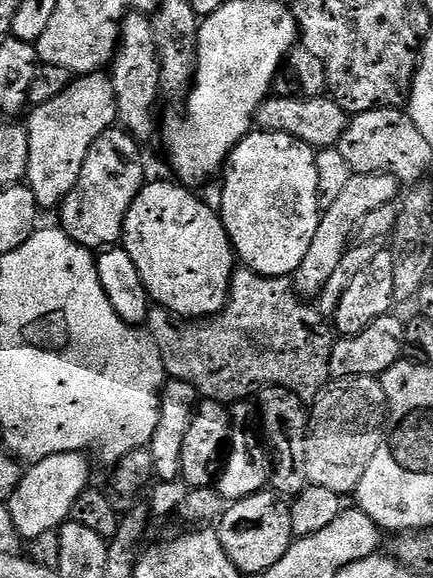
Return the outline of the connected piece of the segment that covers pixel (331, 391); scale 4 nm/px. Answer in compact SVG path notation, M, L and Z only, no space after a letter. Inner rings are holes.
M351 376L336 378L312 398L308 412L306 475L317 488L347 497L356 482L365 475L374 453L383 445L390 409L383 382L378 377ZM351 463L357 463L351 477Z

